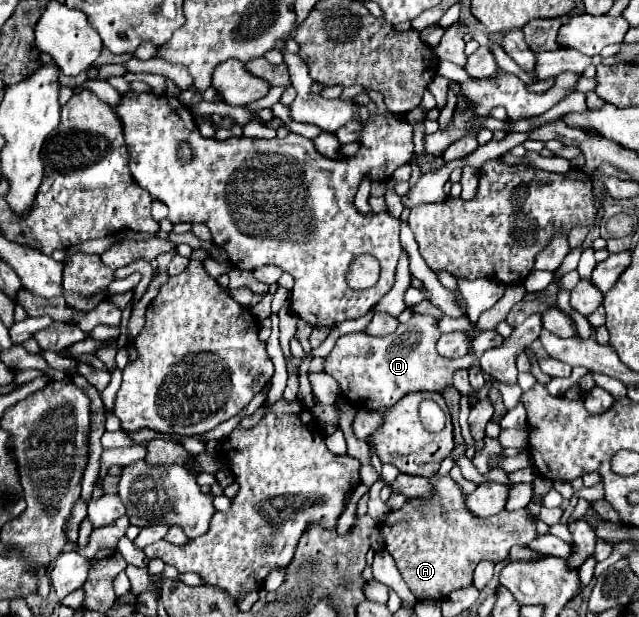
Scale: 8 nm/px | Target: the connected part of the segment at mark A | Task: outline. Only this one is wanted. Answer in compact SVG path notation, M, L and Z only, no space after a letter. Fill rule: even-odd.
M437 475L431 477L431 483L435 485L435 497L431 501L425 499L409 499L403 509L391 513L395 515L395 521L383 521L381 533L385 537L385 549L393 555L397 569L401 577L405 579L407 587L419 601L441 601L451 591L457 591L461 587L469 587L473 581L473 571L481 559L489 559L493 563L503 561L511 547L515 545L527 545L535 535L535 519L527 513L527 509L519 511L503 511L491 519L479 519L471 513L467 513L465 507L465 495L463 491L451 481L451 477L439 479Z

